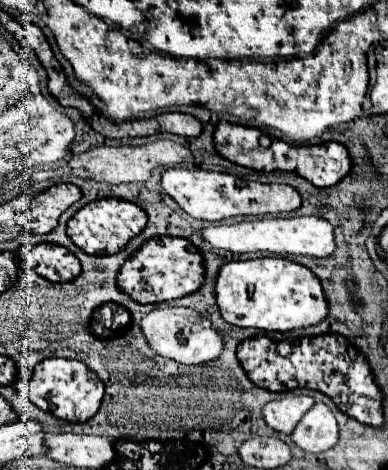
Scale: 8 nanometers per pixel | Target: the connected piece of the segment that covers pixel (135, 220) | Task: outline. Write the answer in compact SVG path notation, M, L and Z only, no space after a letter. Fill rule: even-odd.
M100 199L82 207L68 221L70 239L88 255L114 255L120 253L148 223L148 215L136 203L128 203L122 199Z

